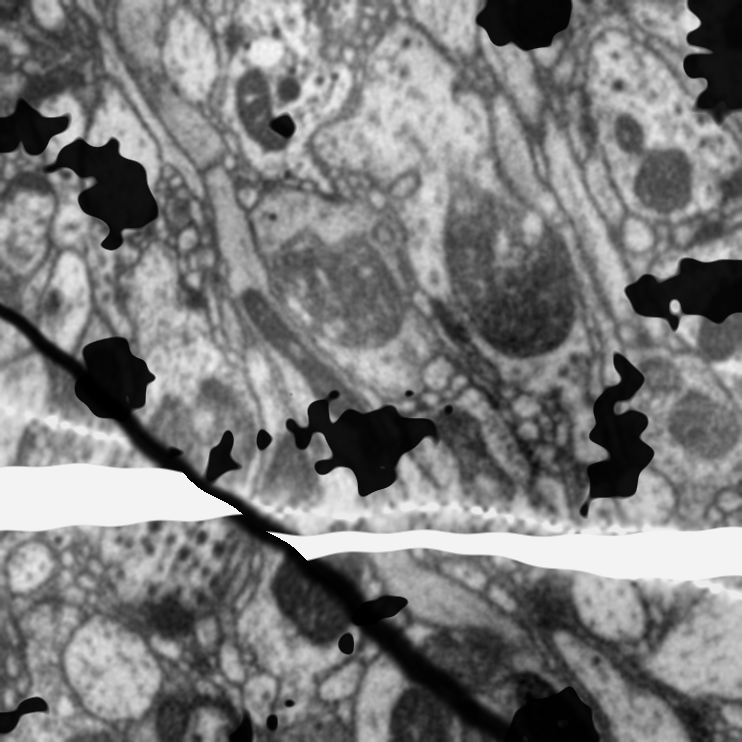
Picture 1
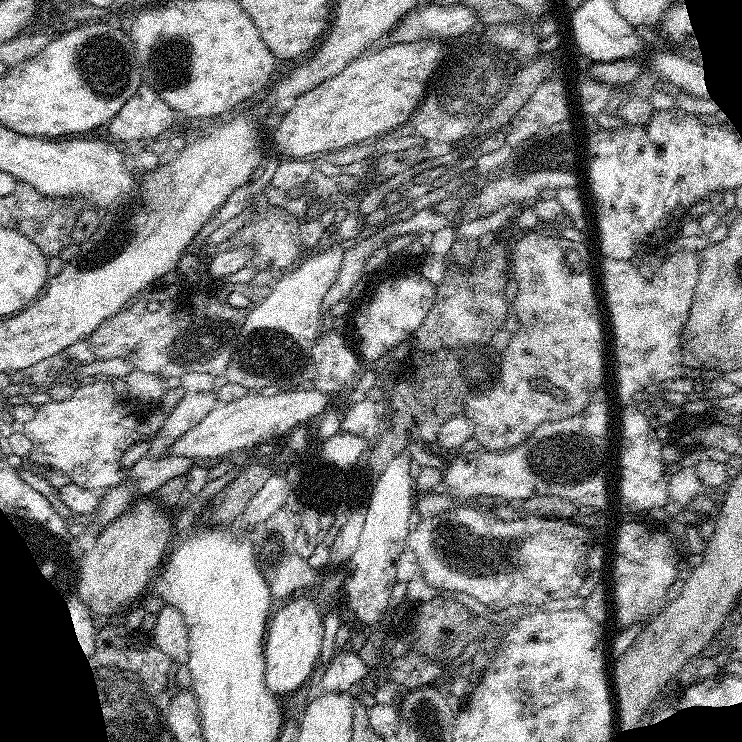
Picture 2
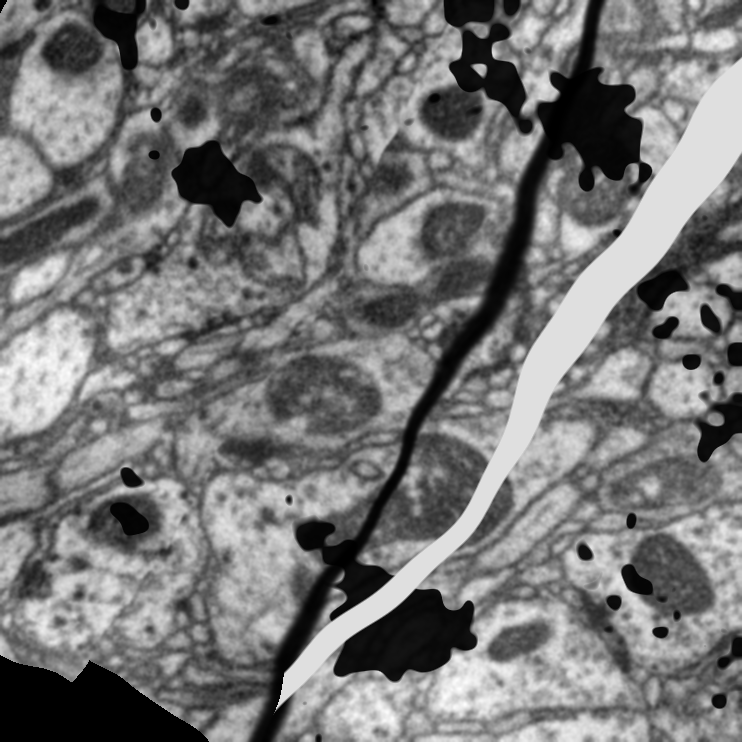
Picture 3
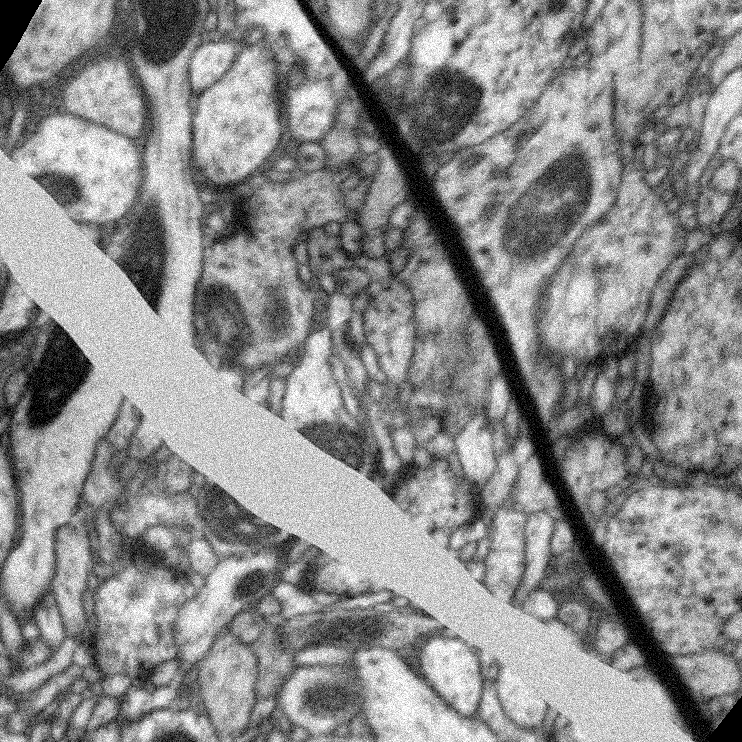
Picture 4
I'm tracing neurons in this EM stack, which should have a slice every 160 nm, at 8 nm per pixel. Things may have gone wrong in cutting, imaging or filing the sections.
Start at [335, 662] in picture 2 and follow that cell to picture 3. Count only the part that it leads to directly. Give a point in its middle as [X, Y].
[619, 377]

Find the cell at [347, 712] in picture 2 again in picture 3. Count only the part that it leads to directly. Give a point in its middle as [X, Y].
[675, 389]

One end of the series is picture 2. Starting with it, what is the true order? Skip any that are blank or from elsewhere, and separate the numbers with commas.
2, 4, 3, 1

